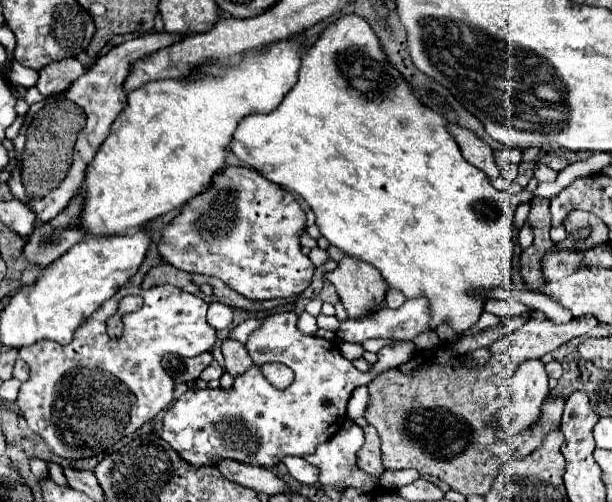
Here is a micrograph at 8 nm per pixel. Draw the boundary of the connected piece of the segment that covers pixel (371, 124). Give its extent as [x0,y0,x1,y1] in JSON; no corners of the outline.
[232,16,518,332]

